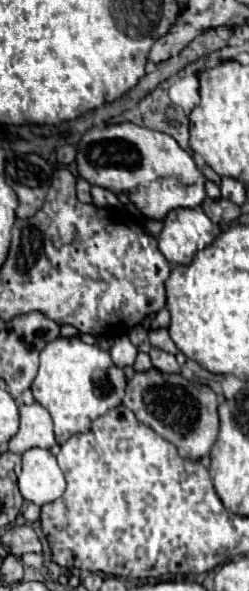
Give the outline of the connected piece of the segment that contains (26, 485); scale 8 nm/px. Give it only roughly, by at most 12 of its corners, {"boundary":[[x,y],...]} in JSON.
{"boundary":[[49,449],[23,453],[18,487],[39,507],[63,495]]}

